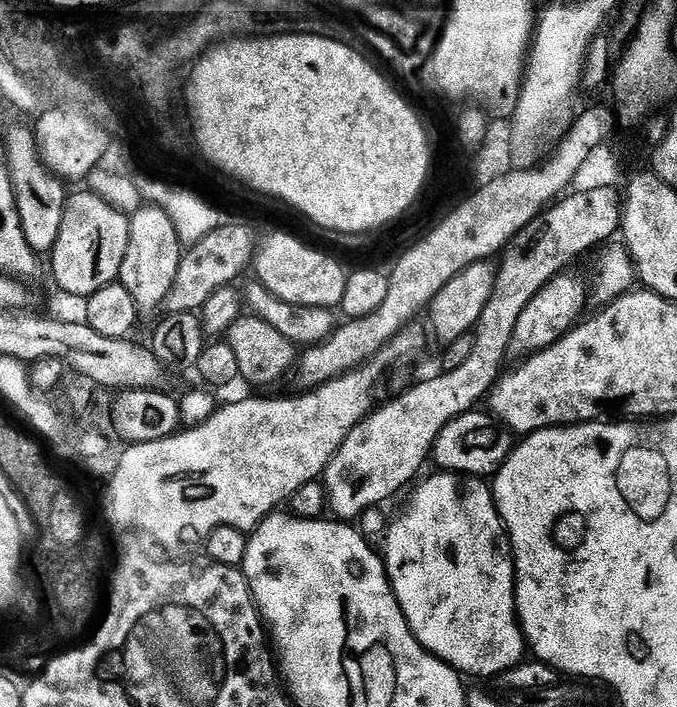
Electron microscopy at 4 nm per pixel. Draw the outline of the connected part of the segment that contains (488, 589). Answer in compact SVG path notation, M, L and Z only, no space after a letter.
M441 471L436 475L438 476L432 476L429 480L421 479L411 489L412 497L409 498L404 513L388 528L388 537L384 540L384 552L382 551L384 567L388 570L388 581L392 583L392 593L395 594L396 601L400 603L400 609L410 630L425 652L437 656L439 660L455 668L465 677L496 676L500 678L505 672L521 663L526 656L524 632L520 628L520 621L516 615L516 562L512 558L512 546L504 530L504 524L500 521L500 512L496 508L496 499L492 497L491 487L483 479L449 471Z

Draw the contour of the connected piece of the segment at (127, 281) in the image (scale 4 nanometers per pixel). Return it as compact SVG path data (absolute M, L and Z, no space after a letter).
M141 206L131 213L128 221L128 245L126 258L122 262L119 283L130 290L130 298L140 307L141 313L148 314L163 305L166 294L178 275L182 243L176 222L172 220L167 207L147 208Z

